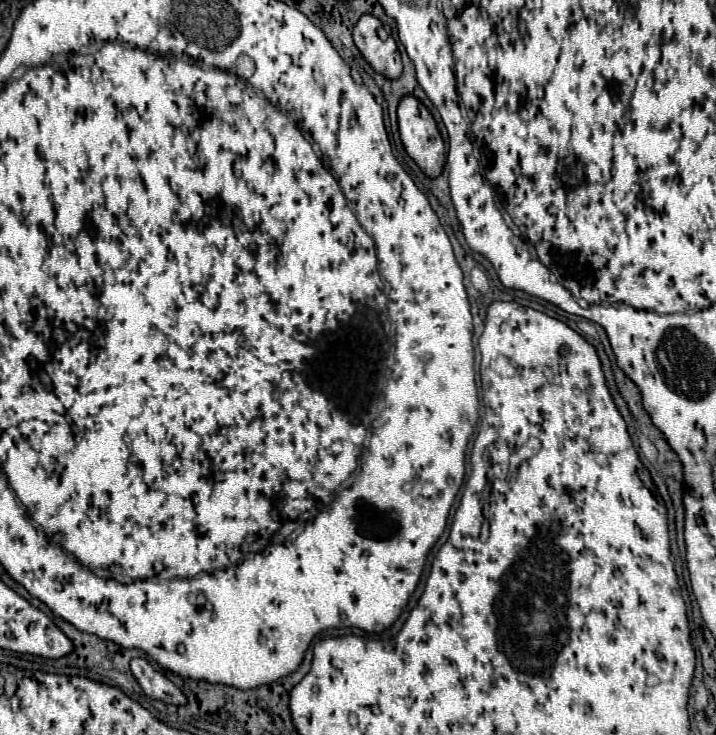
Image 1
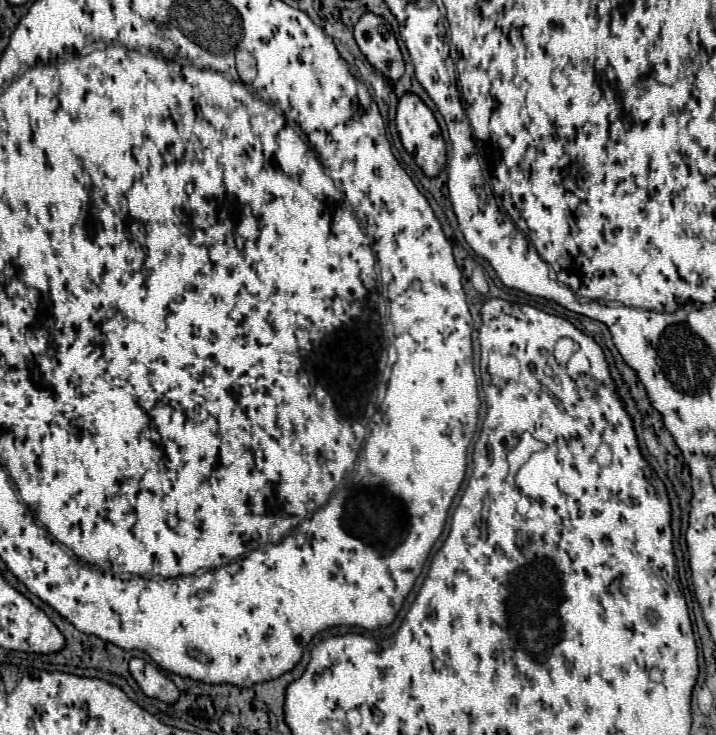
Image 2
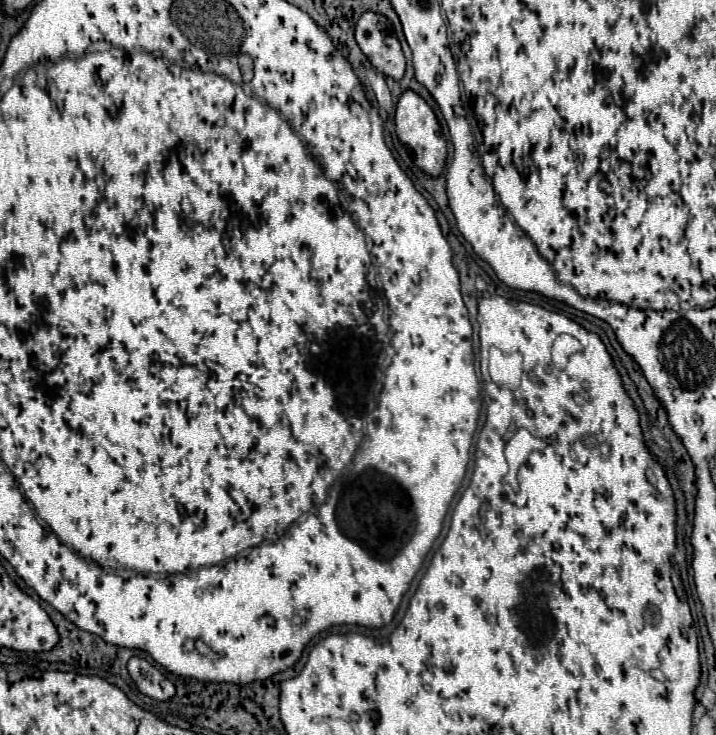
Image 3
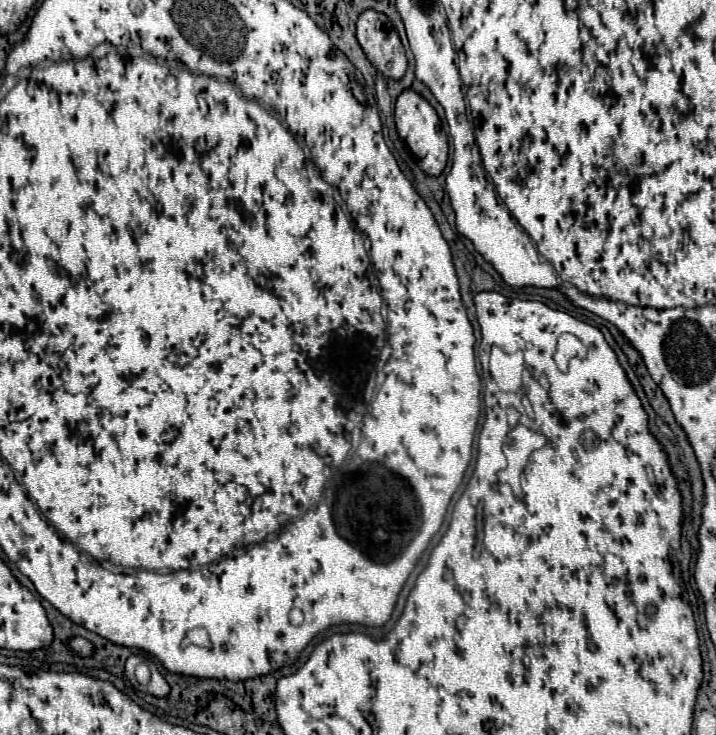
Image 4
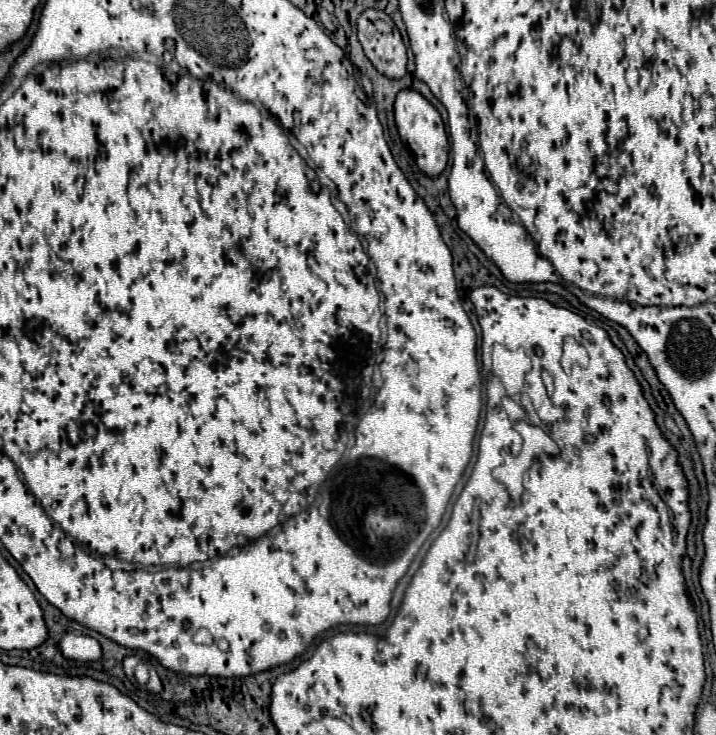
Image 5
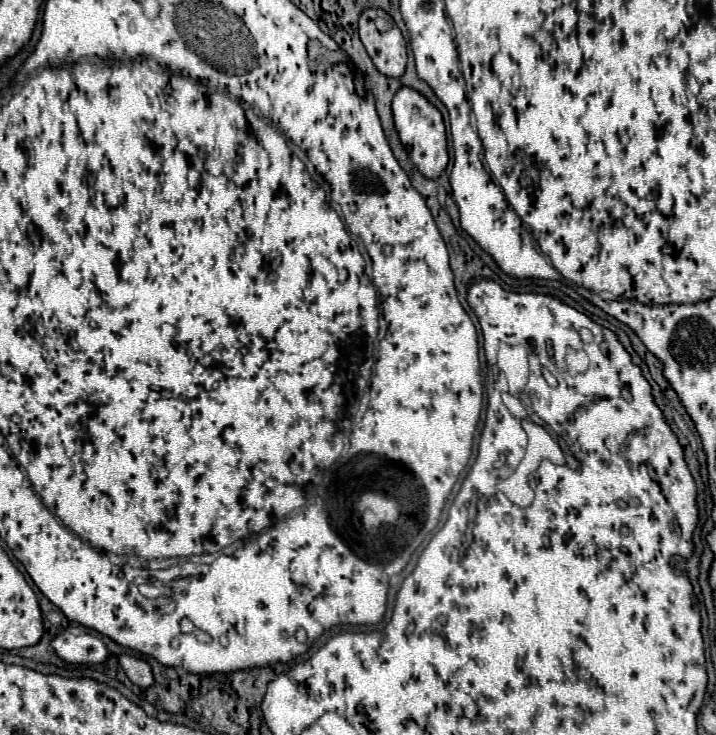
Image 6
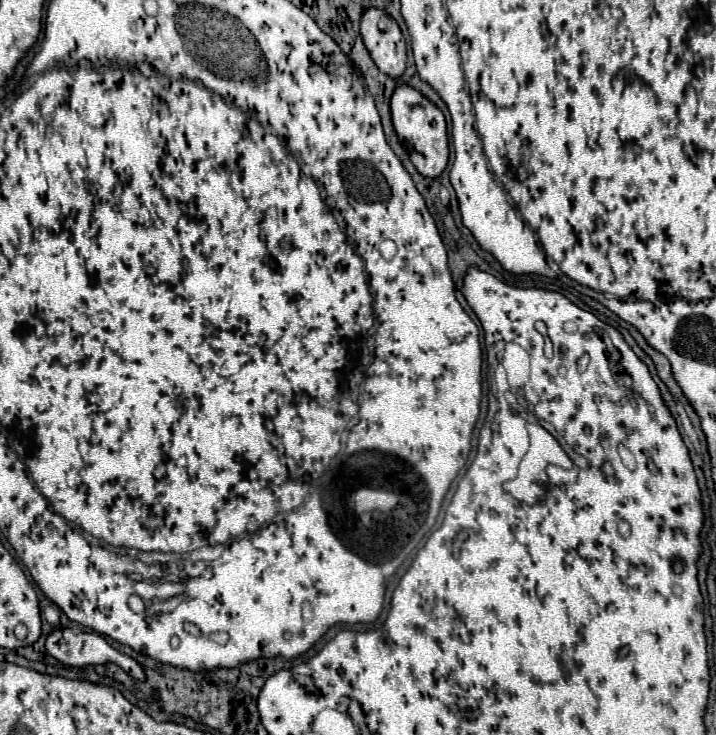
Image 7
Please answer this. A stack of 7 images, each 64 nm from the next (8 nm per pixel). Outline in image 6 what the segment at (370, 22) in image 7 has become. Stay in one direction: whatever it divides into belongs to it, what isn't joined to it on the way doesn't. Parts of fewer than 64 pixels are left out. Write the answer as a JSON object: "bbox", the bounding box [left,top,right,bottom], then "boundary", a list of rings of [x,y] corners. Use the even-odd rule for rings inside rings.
{"bbox":[360,8,406,78],"boundary":[[[368,8],[360,16],[360,40],[378,72],[400,78],[406,70],[406,42],[384,10]]]}

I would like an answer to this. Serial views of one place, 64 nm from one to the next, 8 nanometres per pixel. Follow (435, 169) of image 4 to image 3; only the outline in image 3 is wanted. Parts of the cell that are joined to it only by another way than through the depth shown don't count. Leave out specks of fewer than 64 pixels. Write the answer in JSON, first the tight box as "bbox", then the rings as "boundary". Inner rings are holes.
{"bbox":[396,90,446,176],"boundary":[[[406,90],[396,108],[396,134],[406,150],[412,154],[418,168],[422,168],[430,176],[438,176],[446,166],[446,140],[442,136],[440,124],[436,120],[434,110],[412,90]]]}

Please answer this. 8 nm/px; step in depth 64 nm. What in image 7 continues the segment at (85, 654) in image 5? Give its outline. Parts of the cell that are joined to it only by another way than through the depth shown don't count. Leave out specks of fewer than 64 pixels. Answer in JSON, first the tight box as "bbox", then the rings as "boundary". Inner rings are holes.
{"bbox":[46,628,146,682],"boundary":[[[70,628],[54,630],[46,638],[46,650],[50,656],[60,660],[62,664],[71,667],[114,662],[118,664],[130,678],[144,682],[146,672],[144,668],[130,656],[114,650],[104,636],[94,632],[76,632]]]}

